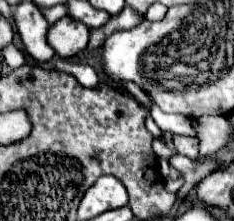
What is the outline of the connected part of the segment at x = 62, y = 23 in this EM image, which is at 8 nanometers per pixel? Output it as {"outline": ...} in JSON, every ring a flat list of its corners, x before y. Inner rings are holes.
{"outline":[[62,17,48,29,48,43,50,47,64,59,78,55,88,45,90,29,70,17]]}

